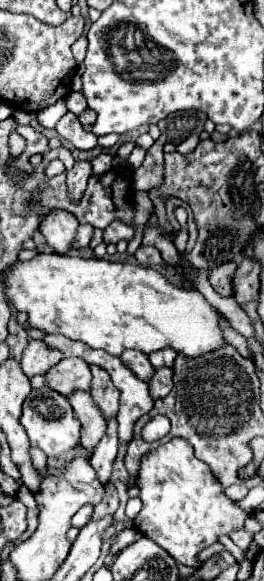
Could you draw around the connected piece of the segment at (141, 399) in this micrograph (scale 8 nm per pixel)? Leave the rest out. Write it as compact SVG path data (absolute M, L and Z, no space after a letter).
M58 334L44 336L42 340L44 340L50 348L62 350L66 356L82 358L82 360L86 360L88 364L96 364L96 366L104 368L104 370L110 374L114 386L120 390L120 412L118 412L118 418L116 418L116 420L118 420L118 436L120 436L120 442L126 442L126 444L128 444L130 438L132 438L132 426L134 426L134 422L136 422L142 414L150 412L152 406L154 406L154 400L152 400L150 392L148 392L148 384L146 384L144 380L140 380L136 374L132 374L132 370L126 368L124 362L122 362L118 356L106 354L106 350L94 350L94 348L86 346L84 342L76 342L76 340L70 340L70 338L66 338L66 336L58 336Z

